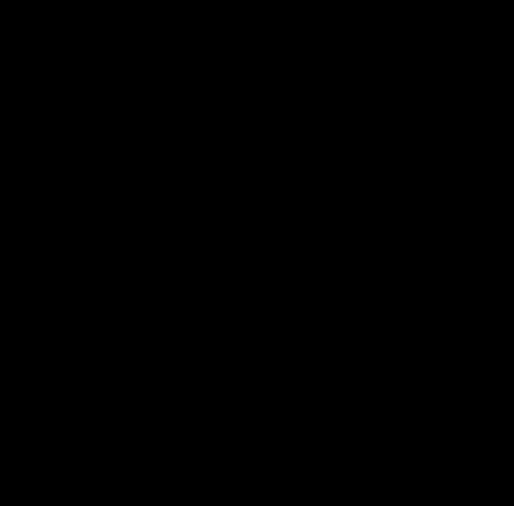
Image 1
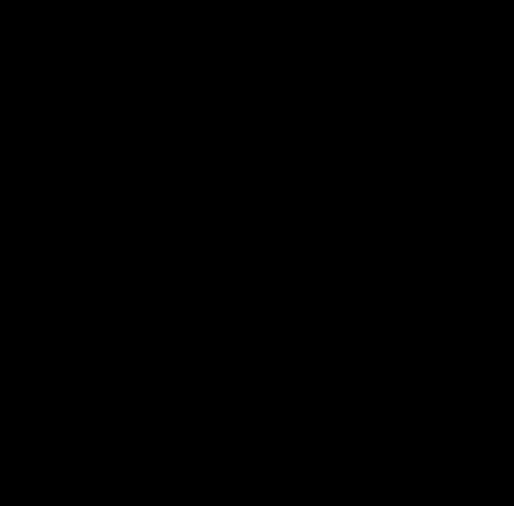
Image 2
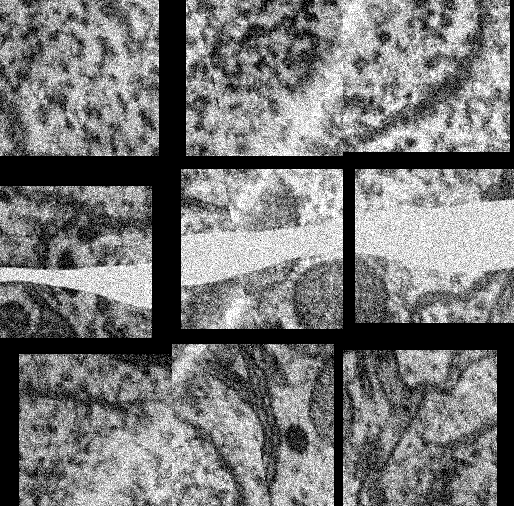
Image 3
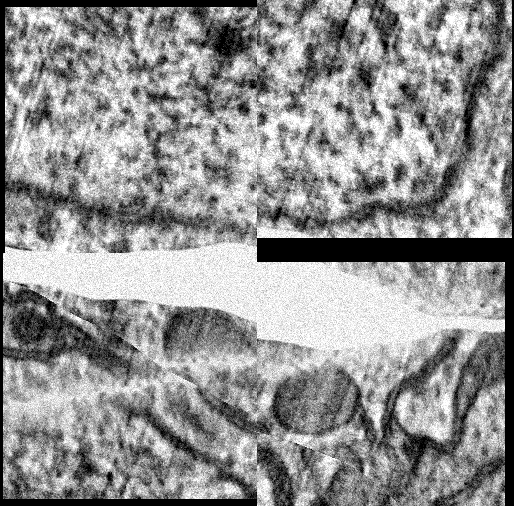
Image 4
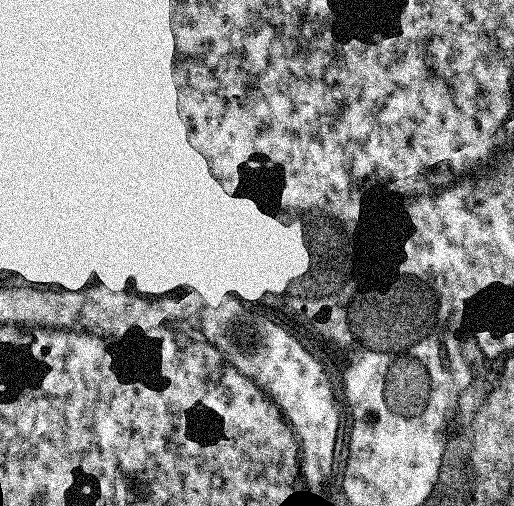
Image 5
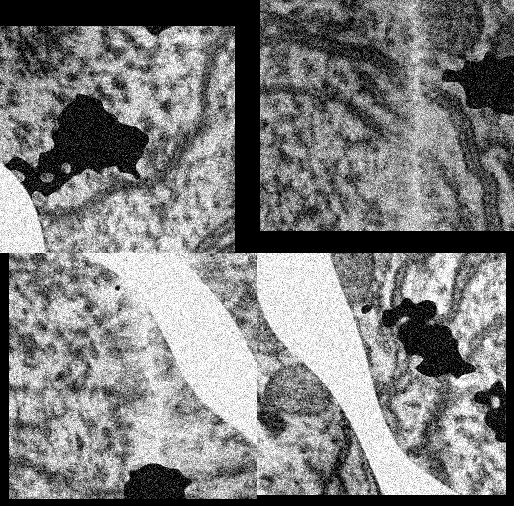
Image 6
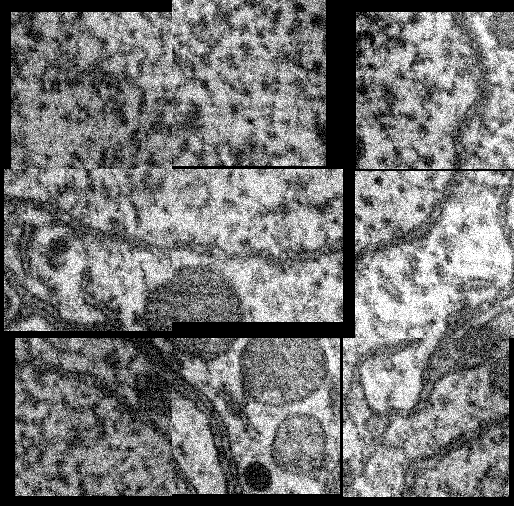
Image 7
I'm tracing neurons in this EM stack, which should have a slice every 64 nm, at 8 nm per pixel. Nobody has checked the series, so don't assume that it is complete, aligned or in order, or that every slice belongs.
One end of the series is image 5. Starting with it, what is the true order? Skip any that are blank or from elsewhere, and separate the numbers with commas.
5, 3, 7, 4, 6

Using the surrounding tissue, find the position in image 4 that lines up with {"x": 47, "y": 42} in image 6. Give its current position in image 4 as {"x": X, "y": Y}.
{"x": 337, "y": 39}

